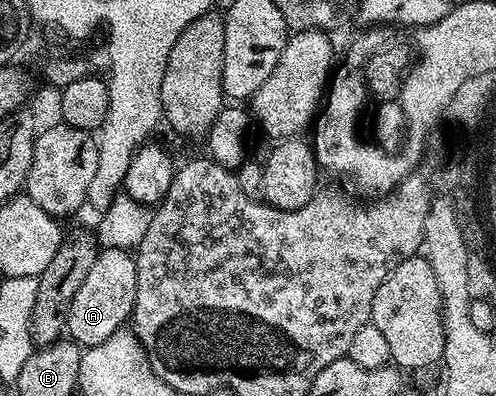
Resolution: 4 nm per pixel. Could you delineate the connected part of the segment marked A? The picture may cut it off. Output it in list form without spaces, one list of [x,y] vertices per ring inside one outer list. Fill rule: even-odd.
[[[106,247],[98,250],[95,257],[95,265],[87,272],[87,277],[83,277],[83,285],[75,289],[75,297],[71,297],[69,312],[65,318],[65,331],[68,338],[76,343],[78,347],[94,347],[103,345],[111,333],[122,330],[130,322],[135,305],[135,293],[137,292],[137,261],[128,250],[120,251],[114,247]]]

